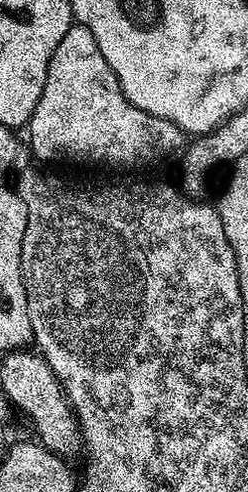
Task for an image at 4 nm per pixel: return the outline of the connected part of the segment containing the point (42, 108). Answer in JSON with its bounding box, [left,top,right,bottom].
[29,23,184,169]

